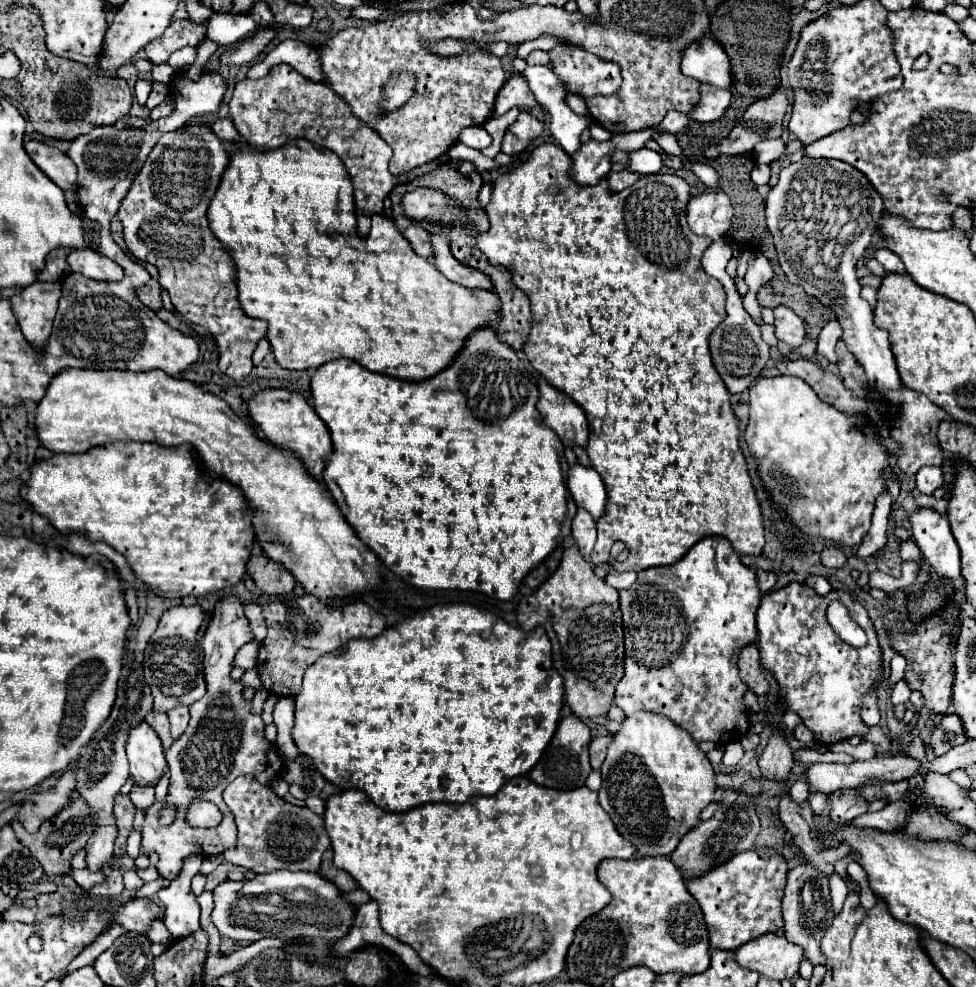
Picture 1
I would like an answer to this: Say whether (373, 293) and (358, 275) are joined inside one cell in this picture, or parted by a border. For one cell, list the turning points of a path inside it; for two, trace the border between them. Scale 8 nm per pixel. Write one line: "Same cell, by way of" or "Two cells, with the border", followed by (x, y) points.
Same cell, by way of (376, 288)

